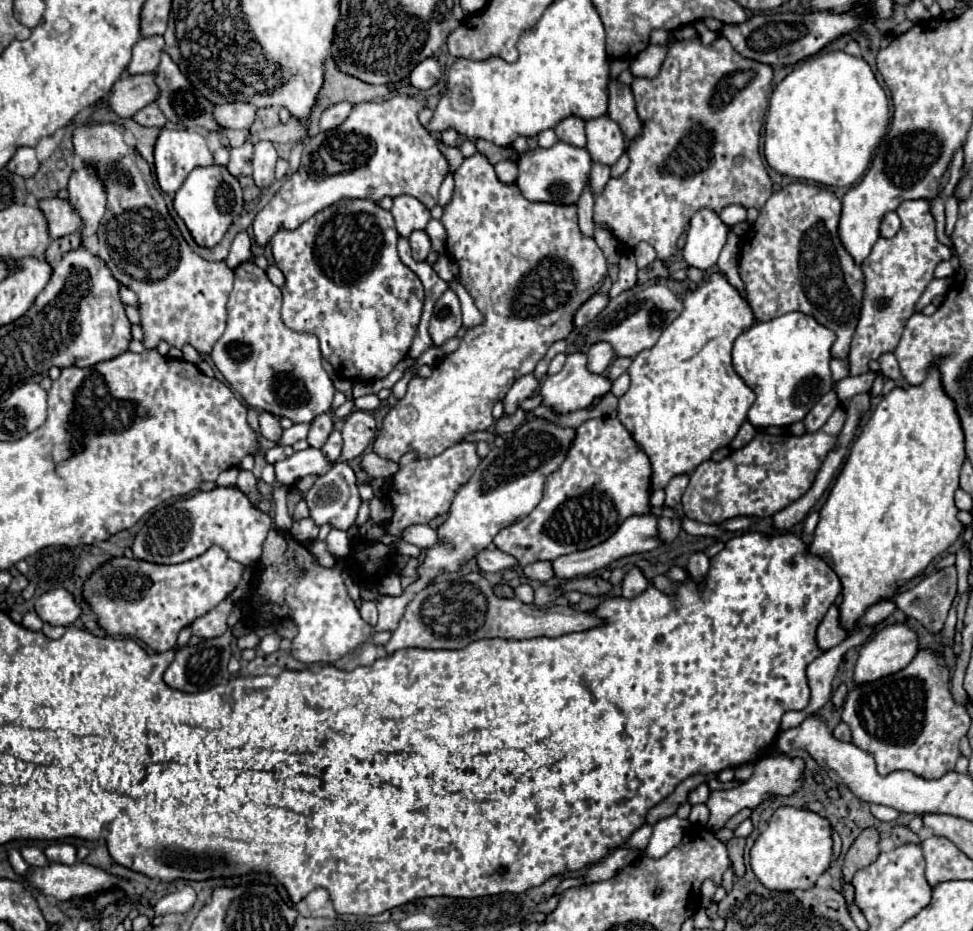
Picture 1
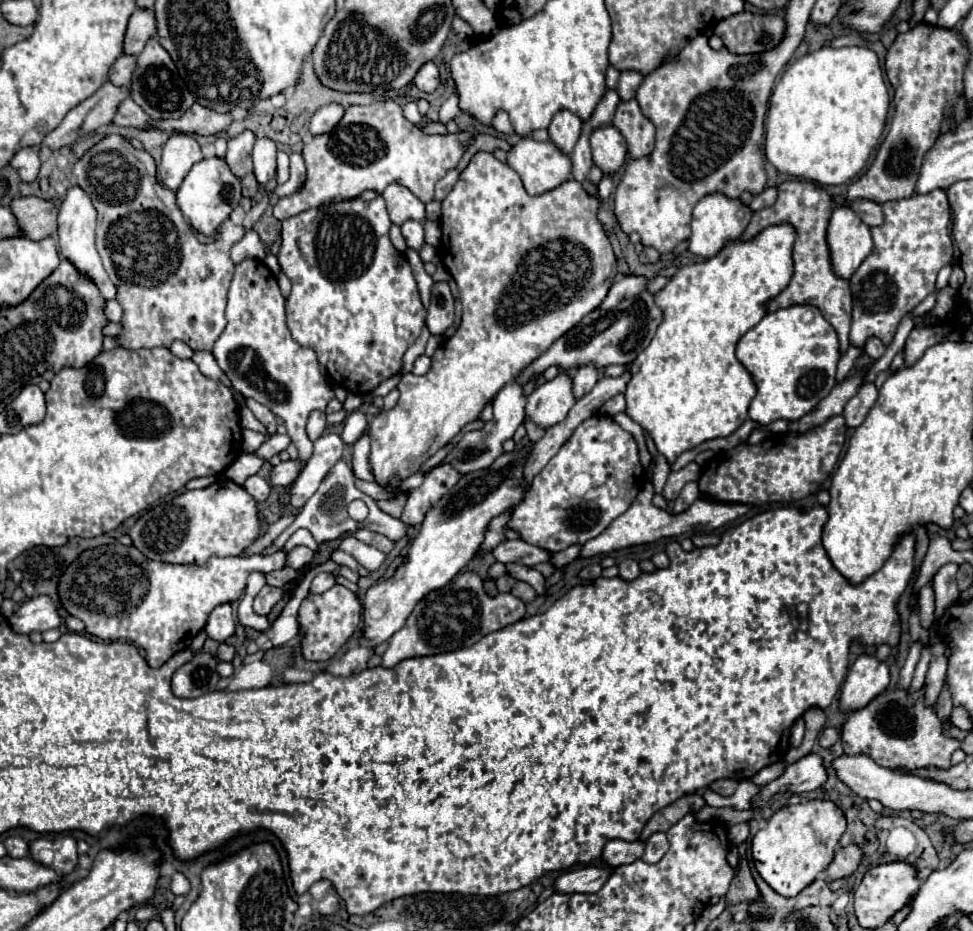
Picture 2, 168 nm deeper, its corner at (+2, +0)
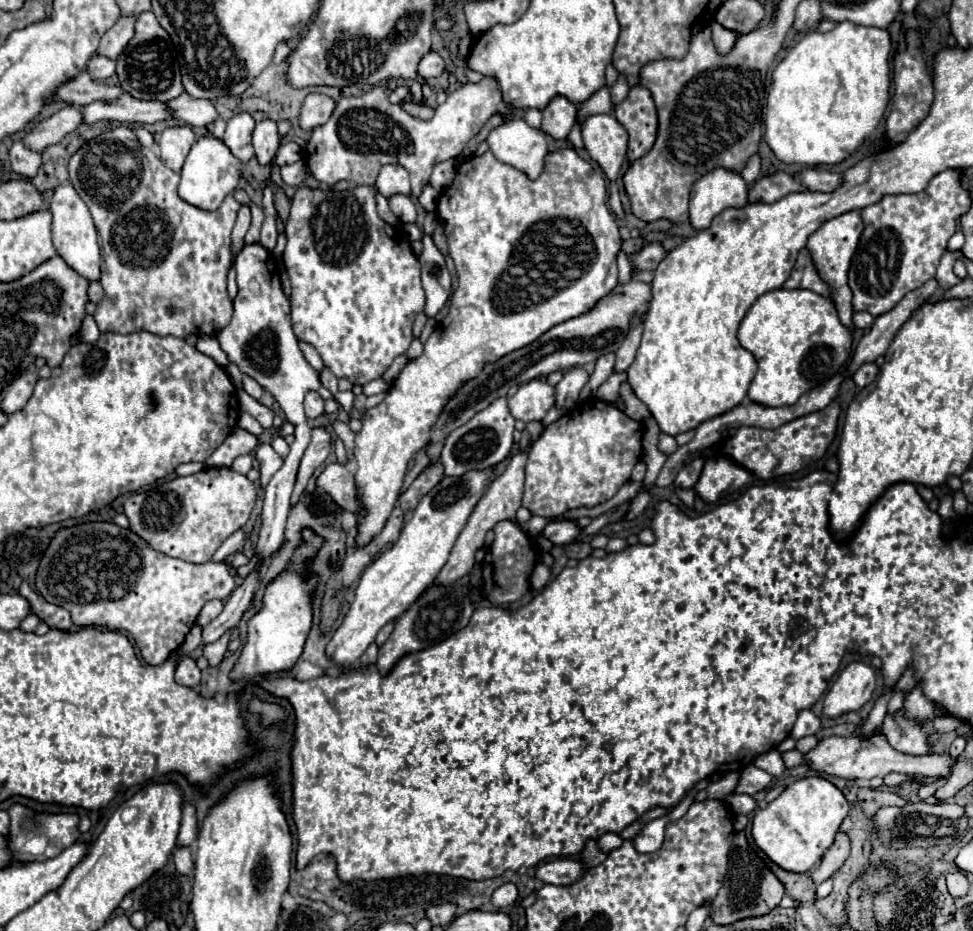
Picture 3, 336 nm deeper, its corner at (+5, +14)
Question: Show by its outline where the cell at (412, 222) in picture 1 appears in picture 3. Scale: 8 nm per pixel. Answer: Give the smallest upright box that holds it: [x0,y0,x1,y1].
[375,164,411,198]

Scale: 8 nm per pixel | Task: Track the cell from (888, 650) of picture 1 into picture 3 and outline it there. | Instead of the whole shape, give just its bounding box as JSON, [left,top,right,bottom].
[823,664,875,718]

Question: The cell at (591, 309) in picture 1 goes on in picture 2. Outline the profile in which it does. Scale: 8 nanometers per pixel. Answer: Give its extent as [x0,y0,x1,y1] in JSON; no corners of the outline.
[598,276,646,310]

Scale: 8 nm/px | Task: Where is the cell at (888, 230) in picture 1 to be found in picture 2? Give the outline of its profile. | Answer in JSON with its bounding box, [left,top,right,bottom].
[850,200,884,226]

